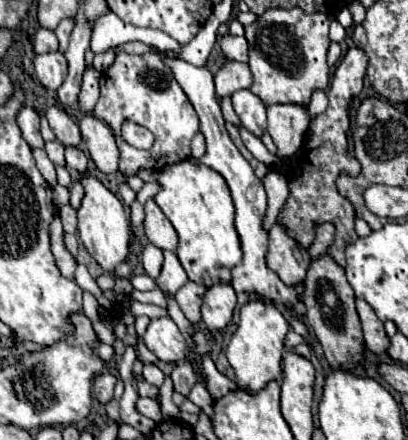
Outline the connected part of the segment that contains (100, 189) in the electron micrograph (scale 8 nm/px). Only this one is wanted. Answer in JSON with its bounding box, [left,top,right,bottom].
[77,177,129,275]

